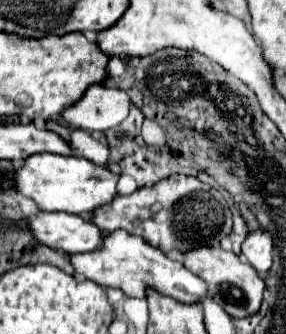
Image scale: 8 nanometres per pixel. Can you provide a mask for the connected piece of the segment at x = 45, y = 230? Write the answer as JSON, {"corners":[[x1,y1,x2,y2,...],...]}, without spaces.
{"corners":[[38,213,28,221,28,229,40,243,68,255,92,253,104,239,90,217,72,213]]}

